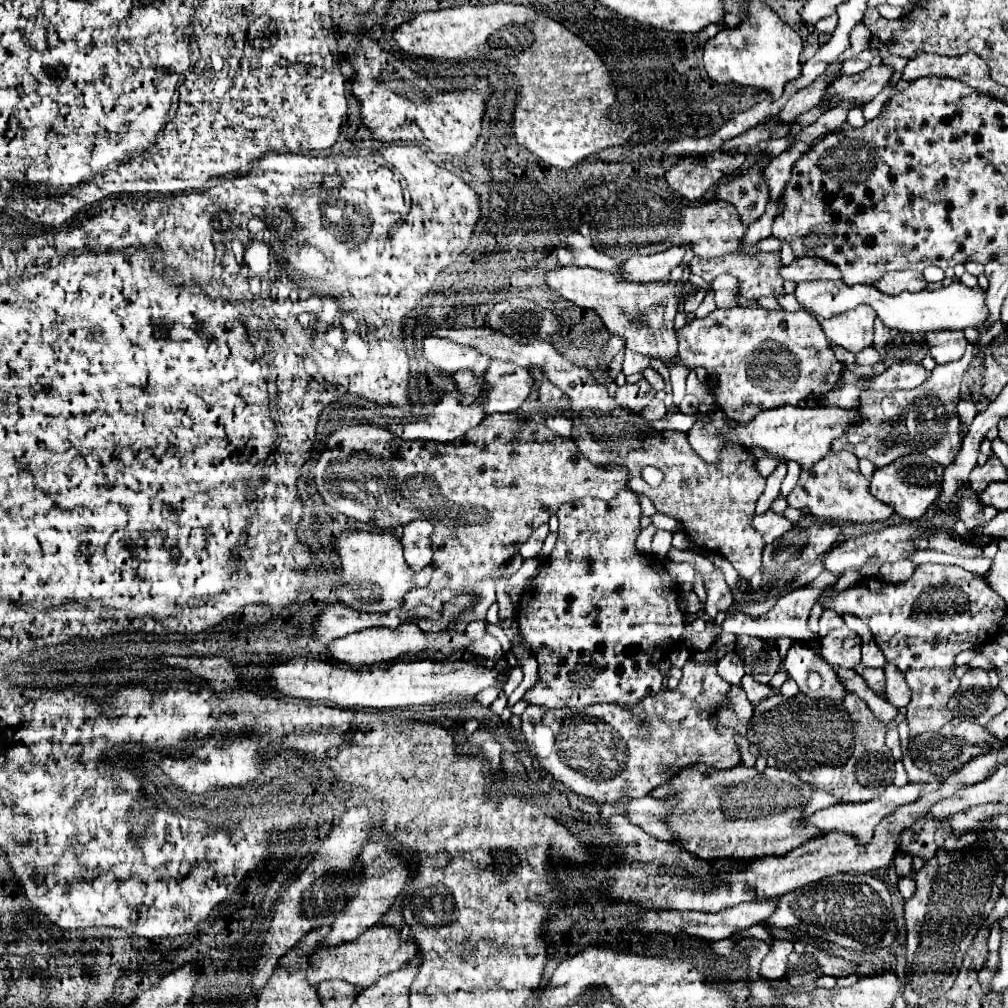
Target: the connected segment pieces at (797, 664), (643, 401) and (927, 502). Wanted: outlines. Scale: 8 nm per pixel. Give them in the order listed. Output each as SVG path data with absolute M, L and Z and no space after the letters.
M804 640L792 642L784 658L784 668L806 696L820 696L822 700L842 700L842 696L846 696L846 688L832 666L828 666Z
M642 378L636 384L624 384L616 390L616 400L618 404L630 408L630 410L642 410L646 408L656 396L656 390Z
M914 452L904 458L898 458L896 462L888 464L884 468L878 468L872 476L870 492L880 502L888 502L890 506L894 506L896 514L902 520L918 520L926 514L926 510L938 498L938 486L942 484L942 474L944 474L944 466L932 462L928 456L924 456L920 452Z

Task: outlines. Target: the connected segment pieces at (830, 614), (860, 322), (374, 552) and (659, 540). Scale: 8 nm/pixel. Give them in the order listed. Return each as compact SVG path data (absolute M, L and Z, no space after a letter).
M824 610L820 616L820 637L828 634L828 630L839 628L843 625L844 618L840 614L836 614L834 610Z
M862 304L830 320L822 320L822 330L834 344L858 354L860 350L872 344L874 320L876 312L868 304Z
M346 532L337 538L334 552L342 559L344 569L344 604L354 610L388 612L400 608L410 590L430 582L432 568L426 566L422 572L412 572L404 562L400 538L391 533Z
M656 530L652 536L652 552L658 558L666 558L670 548L672 548L672 534L666 530Z

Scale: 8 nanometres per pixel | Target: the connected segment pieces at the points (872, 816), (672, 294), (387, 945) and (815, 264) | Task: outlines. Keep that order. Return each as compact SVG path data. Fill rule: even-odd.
M906 784L902 788L896 788L896 786L888 786L880 798L876 800L870 800L870 802L862 802L862 804L838 804L838 806L830 806L826 810L820 810L816 814L812 814L810 818L806 818L806 822L810 826L816 826L824 832L830 832L830 830L840 830L840 832L848 832L848 834L854 834L858 838L860 844L864 842L870 842L872 840L872 834L874 834L874 828L892 812L896 810L898 806L902 804L910 804L914 802L918 796L918 788L914 788L914 784Z
M564 266L546 272L546 282L560 296L580 308L590 308L600 314L610 334L626 340L626 348L646 358L672 360L678 356L678 340L674 332L674 316L678 312L680 298L686 296L692 282L682 280L658 280L658 282L630 282L618 276L592 268Z
M372 926L370 930L366 930L360 938L356 938L352 942L344 942L338 946L324 946L320 950L334 950L334 954L312 956L312 962L308 968L308 982L320 984L322 980L340 978L340 980L346 980L360 988L368 988L380 976L400 970L400 966L404 966L408 960L412 960L418 954L418 944L414 940L402 938L396 932L396 928L392 928L392 926Z
M810 256L798 258L790 266L782 266L780 276L784 280L792 280L792 282L838 280L838 278L842 278L840 270L834 264L830 264L830 262L822 260L822 258L810 258Z

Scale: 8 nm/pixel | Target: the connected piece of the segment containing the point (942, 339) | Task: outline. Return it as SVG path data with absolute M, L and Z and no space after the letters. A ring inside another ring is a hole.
M938 330L938 332L928 332L924 340L930 346L930 354L938 364L954 362L960 360L964 350L966 350L966 336L960 330Z

